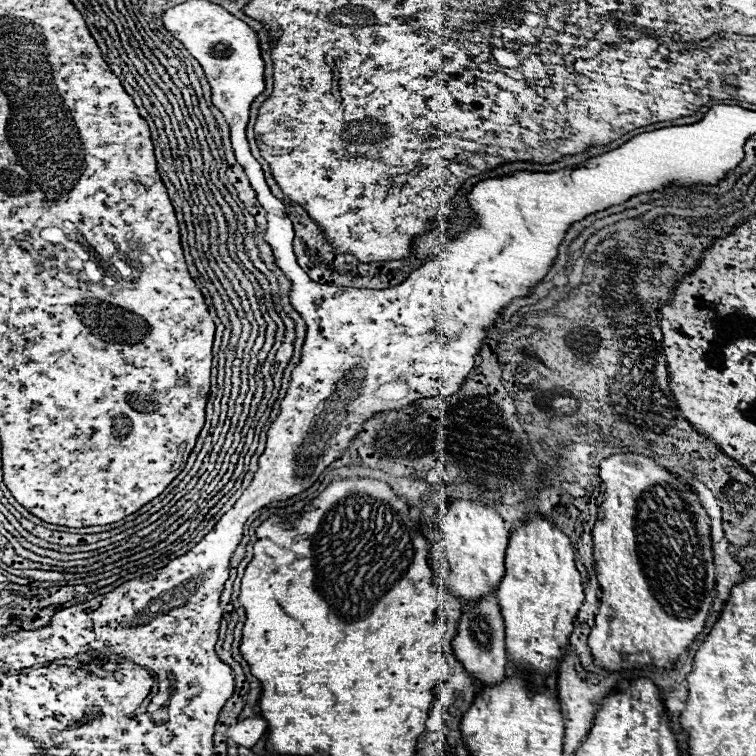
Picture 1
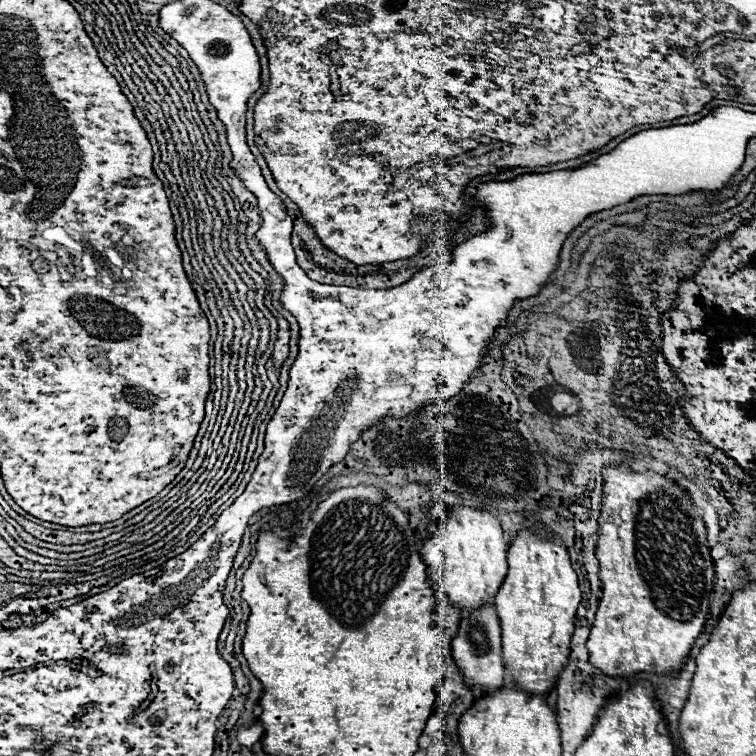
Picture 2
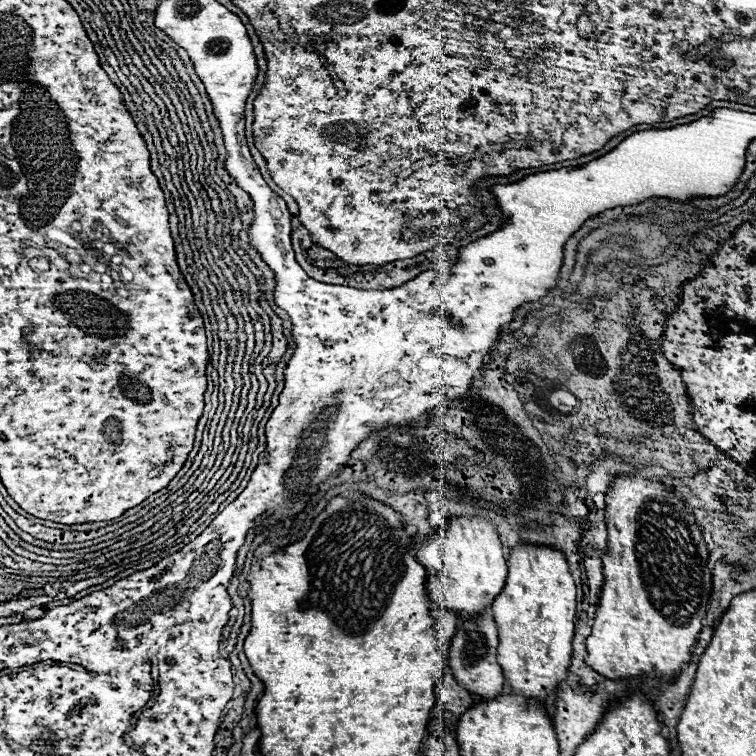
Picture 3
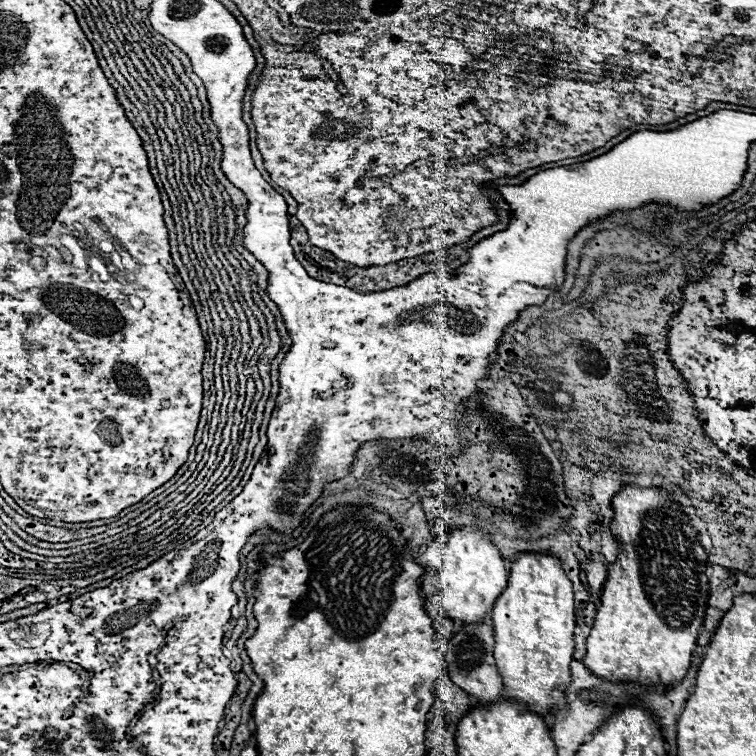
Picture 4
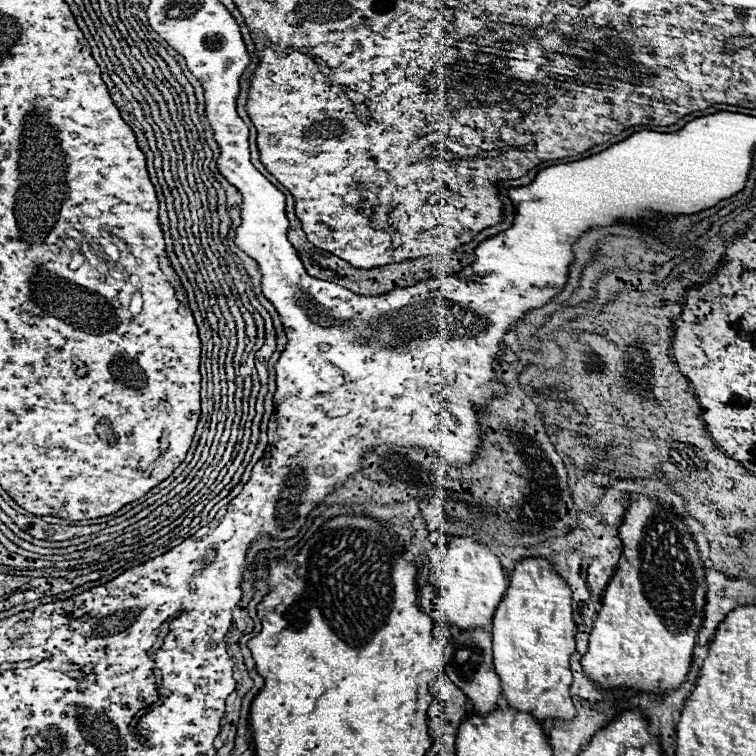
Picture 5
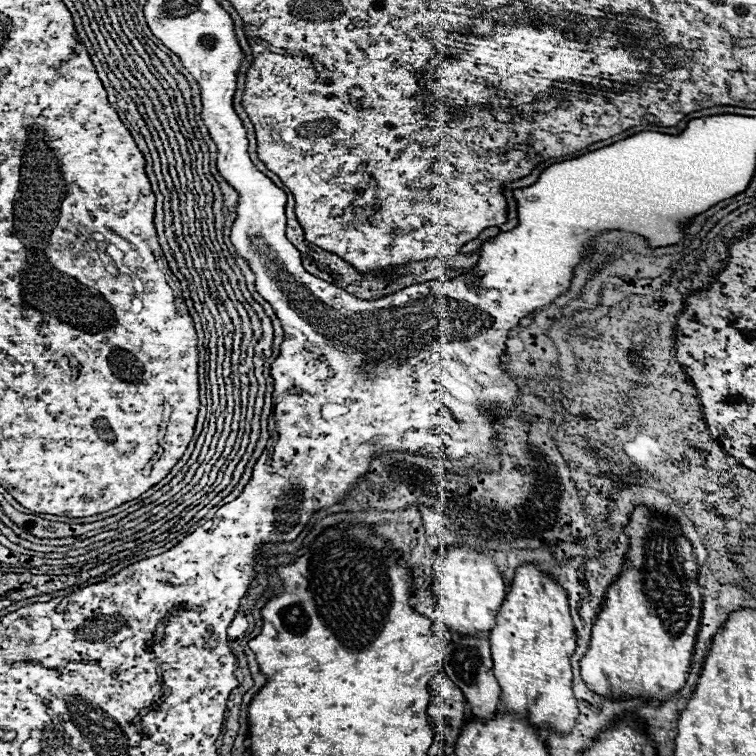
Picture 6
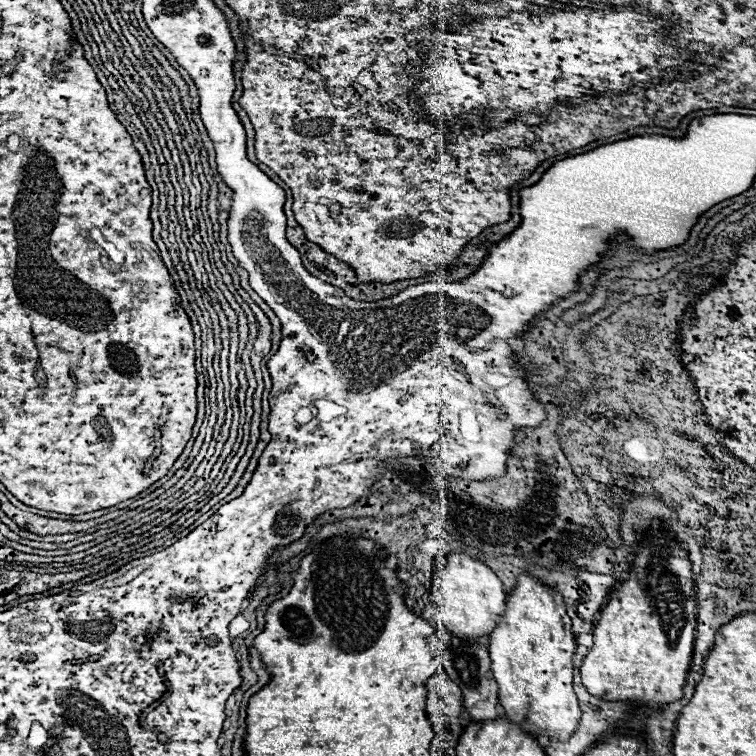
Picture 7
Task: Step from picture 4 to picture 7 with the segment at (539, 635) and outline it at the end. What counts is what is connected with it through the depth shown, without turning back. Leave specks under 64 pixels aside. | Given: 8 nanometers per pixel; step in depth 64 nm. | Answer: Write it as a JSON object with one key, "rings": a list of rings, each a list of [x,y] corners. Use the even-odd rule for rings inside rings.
{"rings":[[[520,574],[514,590],[506,600],[506,610],[500,618],[500,624],[490,634],[490,658],[492,658],[492,672],[500,686],[500,704],[506,710],[510,722],[520,724],[522,730],[540,736],[546,734],[548,738],[568,740],[578,722],[580,722],[580,706],[576,694],[572,690],[572,656],[576,650],[576,636],[572,634],[572,620],[566,614],[564,598],[538,578]]]}

